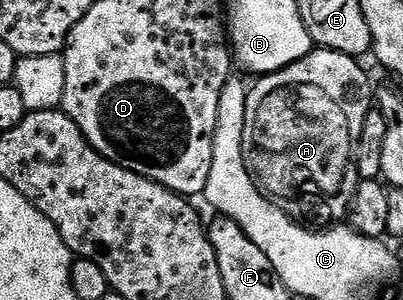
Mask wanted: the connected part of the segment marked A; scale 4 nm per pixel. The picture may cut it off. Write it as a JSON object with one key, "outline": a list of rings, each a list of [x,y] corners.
{"outline":[[[318,47],[278,73],[259,76],[246,95],[242,154],[250,178],[277,209],[307,227],[334,227],[345,222],[360,184],[356,151],[364,119],[372,108],[372,89],[370,93],[370,77],[358,65],[353,57]]]}

